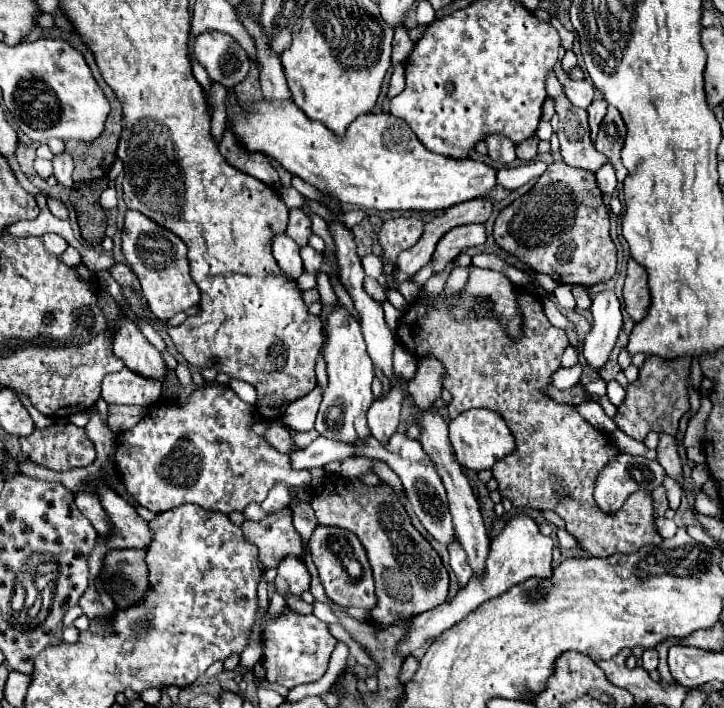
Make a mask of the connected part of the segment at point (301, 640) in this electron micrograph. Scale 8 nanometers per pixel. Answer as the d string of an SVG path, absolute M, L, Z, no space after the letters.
M285 608L277 620L263 616L261 620L261 664L265 666L265 676L269 682L279 682L285 688L295 688L299 684L317 682L329 664L329 656L337 646L337 640L331 636L329 626L317 616L297 614L291 608Z

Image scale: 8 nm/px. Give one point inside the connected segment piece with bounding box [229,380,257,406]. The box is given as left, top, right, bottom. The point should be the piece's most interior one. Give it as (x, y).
(246, 392)

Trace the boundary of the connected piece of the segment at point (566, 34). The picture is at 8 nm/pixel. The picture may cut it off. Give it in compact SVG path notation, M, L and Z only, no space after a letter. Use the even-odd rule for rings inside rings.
M551 18L549 22L557 28L557 32L559 32L559 36L561 36L561 44L563 44L563 48L565 48L565 50L571 50L571 48L573 48L573 40L575 40L573 32L569 32L567 28L563 28L563 24L561 24L557 18Z

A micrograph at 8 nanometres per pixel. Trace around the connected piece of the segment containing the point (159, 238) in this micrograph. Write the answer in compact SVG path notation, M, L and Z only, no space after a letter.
M127 210L125 226L123 226L123 256L131 270L137 274L143 294L151 306L151 312L161 318L169 320L177 312L183 312L195 304L199 304L199 288L189 276L189 260L187 260L187 246L179 236L167 232L163 226L155 224L141 212Z

